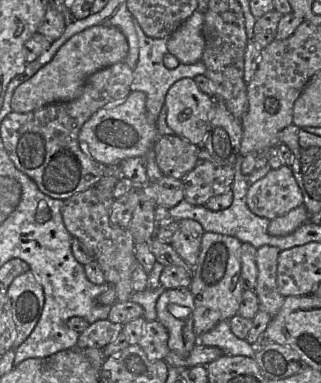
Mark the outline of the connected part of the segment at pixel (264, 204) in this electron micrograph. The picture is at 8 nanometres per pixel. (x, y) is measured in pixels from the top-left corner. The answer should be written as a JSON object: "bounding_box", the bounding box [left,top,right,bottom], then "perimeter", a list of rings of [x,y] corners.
{"bounding_box":[246,167,303,221],"perimeter":[[[291,167],[271,169],[263,178],[249,184],[246,204],[253,214],[270,221],[303,205],[303,195]]]}

